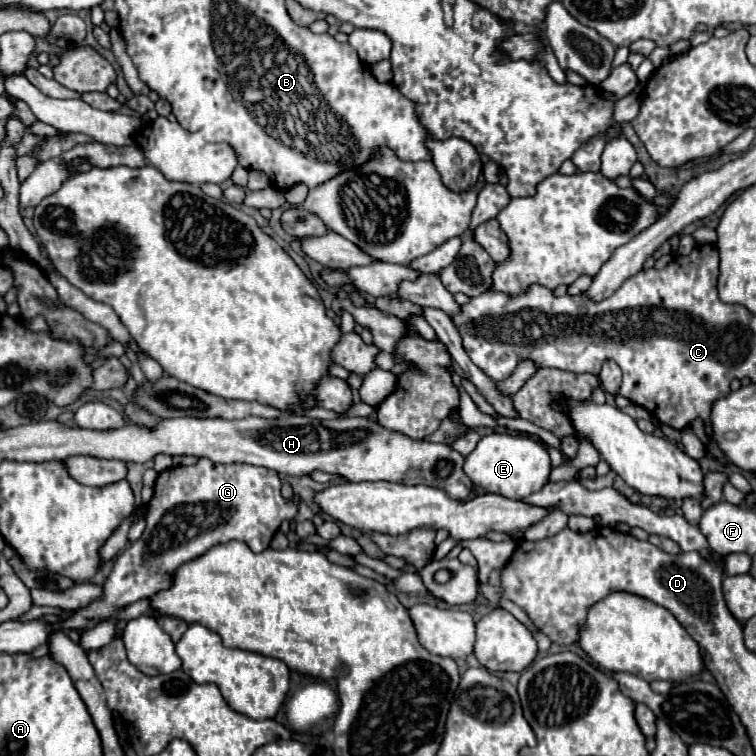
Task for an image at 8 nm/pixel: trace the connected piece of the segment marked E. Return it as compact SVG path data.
M492 433L480 439L476 449L466 457L464 469L472 483L482 487L484 491L502 493L510 499L524 499L548 483L552 465L548 451L540 443L532 439Z

